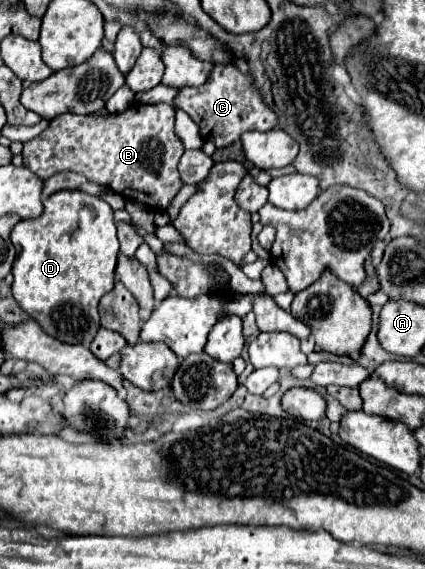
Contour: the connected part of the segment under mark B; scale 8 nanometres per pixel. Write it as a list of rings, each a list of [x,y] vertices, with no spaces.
[[[135,103],[123,113],[113,113],[107,117],[73,115],[73,113],[63,113],[55,117],[45,133],[23,145],[23,165],[31,169],[41,181],[47,181],[53,173],[75,171],[79,175],[85,175],[93,183],[109,185],[115,193],[125,195],[137,203],[143,203],[151,209],[155,207],[157,211],[167,211],[167,207],[183,187],[183,181],[177,171],[177,163],[183,151],[185,147],[175,133],[175,109],[167,103],[155,103],[155,105]]]

